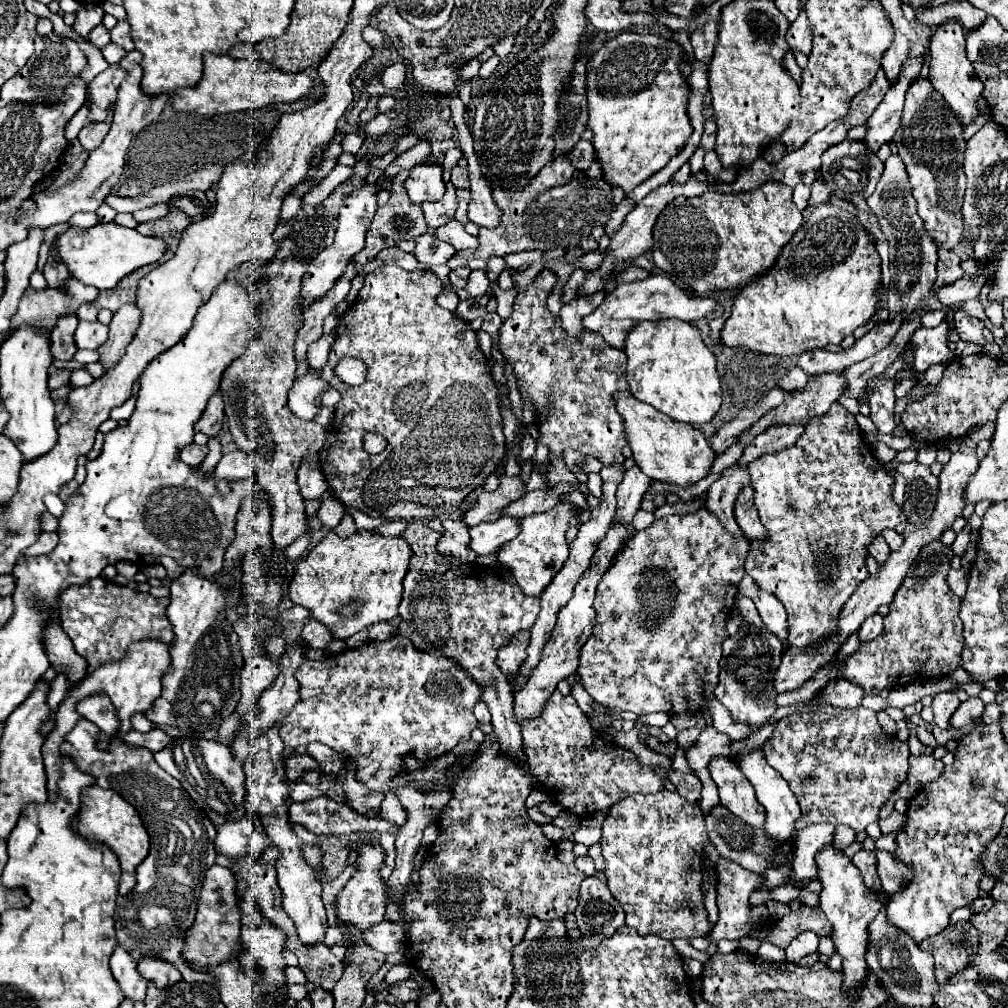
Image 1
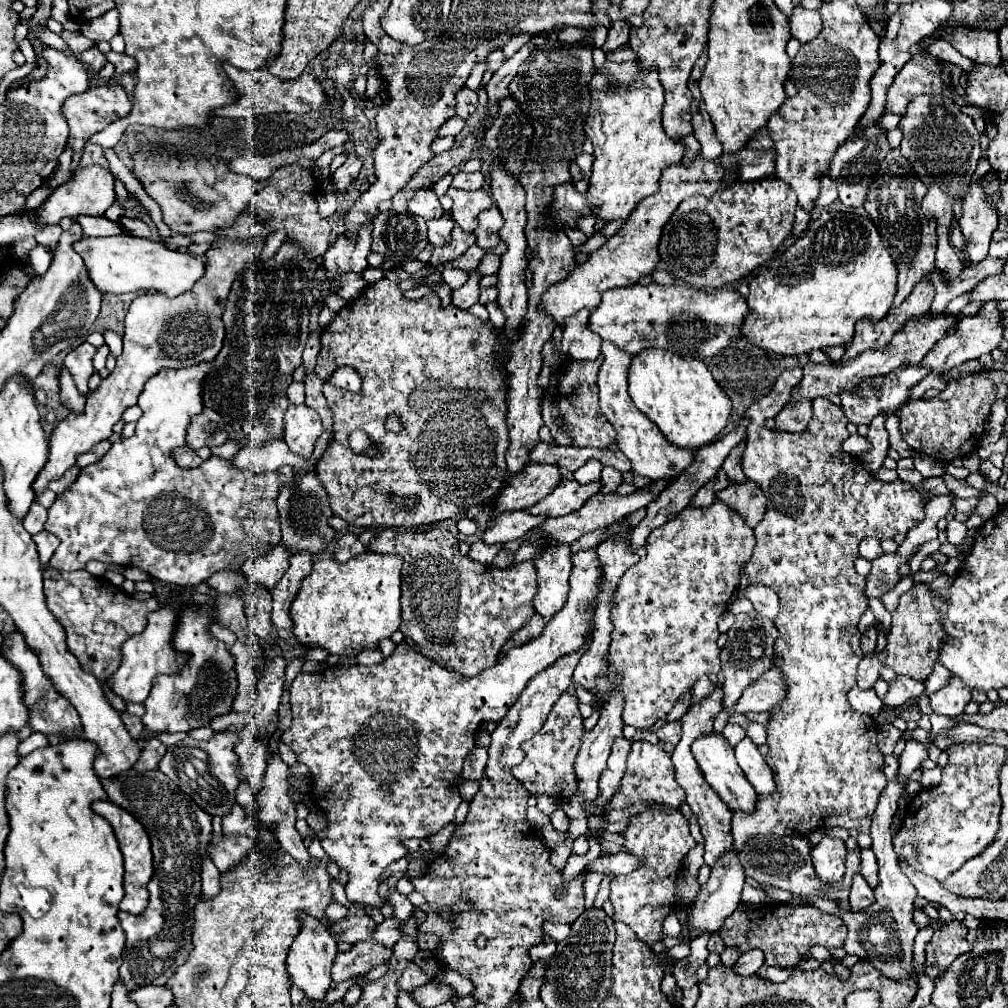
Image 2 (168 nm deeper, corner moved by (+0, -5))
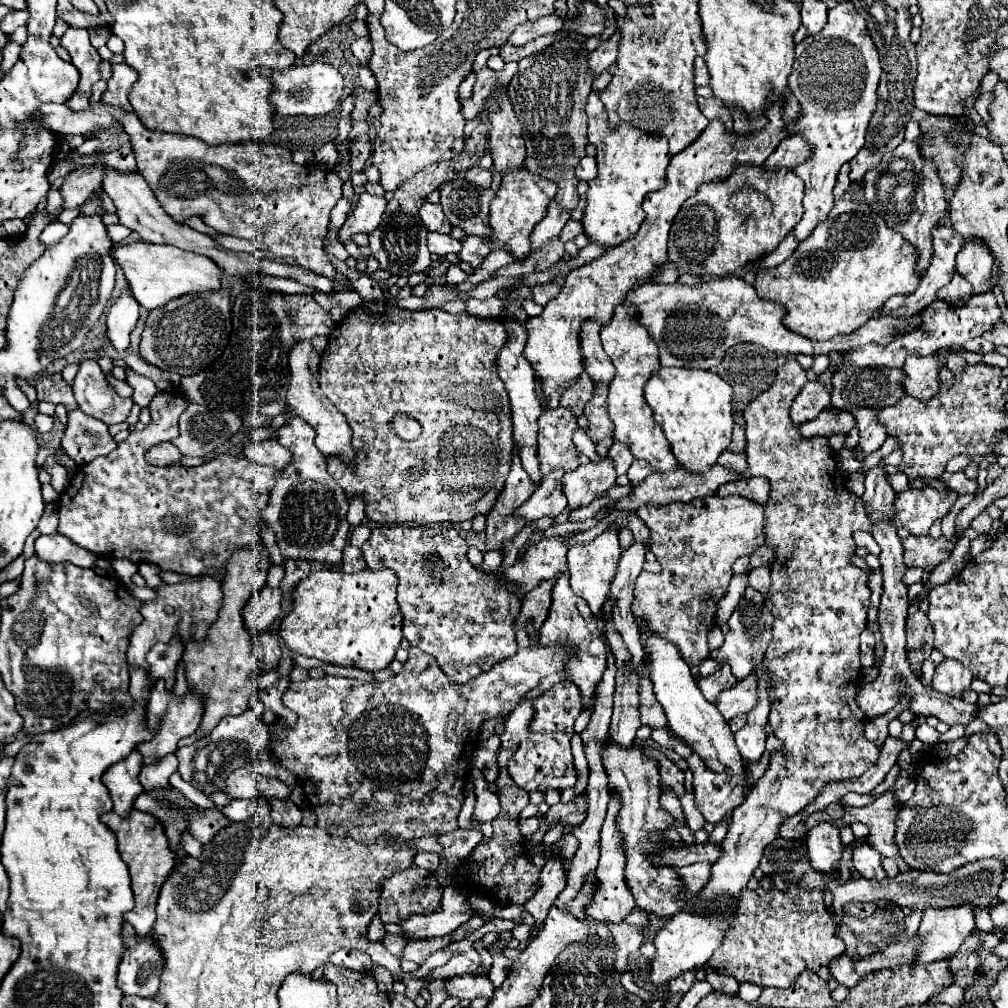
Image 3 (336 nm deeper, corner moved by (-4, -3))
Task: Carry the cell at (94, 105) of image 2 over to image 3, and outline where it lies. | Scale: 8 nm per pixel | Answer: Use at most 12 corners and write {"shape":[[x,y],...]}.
{"shape":[[91,103],[39,107],[41,127],[123,127],[177,223],[201,215],[303,269],[323,251],[337,171],[269,143],[211,147]]}

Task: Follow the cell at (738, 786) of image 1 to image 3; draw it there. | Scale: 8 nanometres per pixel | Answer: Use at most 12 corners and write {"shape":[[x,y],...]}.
{"shape":[[641,635],[653,693],[715,773],[743,773],[727,721],[681,651]]}

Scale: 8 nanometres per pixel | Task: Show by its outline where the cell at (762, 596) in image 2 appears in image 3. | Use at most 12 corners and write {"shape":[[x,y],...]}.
{"shape":[[771,567],[749,573],[749,585],[761,593],[771,587]]}

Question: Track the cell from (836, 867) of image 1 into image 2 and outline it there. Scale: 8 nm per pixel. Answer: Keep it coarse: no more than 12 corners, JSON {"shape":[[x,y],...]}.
{"shape":[[823,837],[811,851],[821,881],[845,873],[845,843]]}

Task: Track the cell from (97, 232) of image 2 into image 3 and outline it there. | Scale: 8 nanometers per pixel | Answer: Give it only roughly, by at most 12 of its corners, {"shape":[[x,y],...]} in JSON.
{"shape":[[109,225],[107,233],[113,243],[123,243],[129,229],[121,225]]}

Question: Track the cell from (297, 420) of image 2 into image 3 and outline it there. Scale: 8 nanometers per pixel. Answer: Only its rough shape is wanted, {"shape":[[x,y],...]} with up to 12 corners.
{"shape":[[313,427],[277,431],[291,451],[261,511],[283,559],[341,565],[351,525]]}

